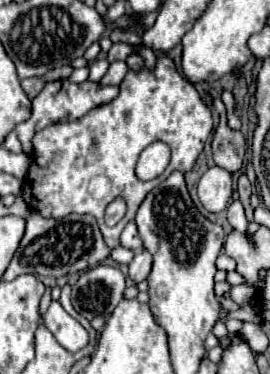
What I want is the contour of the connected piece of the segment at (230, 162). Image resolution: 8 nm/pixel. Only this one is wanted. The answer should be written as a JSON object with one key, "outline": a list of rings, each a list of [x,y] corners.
{"outline":[[[221,100],[213,102],[215,110],[219,112],[219,126],[215,128],[213,134],[213,160],[217,166],[225,168],[227,172],[239,172],[241,164],[243,164],[243,156],[245,156],[245,136],[239,130],[231,130],[227,126],[227,112],[225,112],[225,104]]]}

